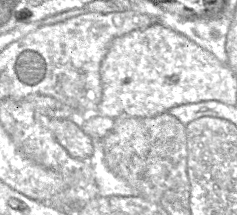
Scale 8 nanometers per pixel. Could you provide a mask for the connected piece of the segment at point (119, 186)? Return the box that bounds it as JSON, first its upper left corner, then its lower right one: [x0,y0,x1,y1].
[88,139,138,196]

